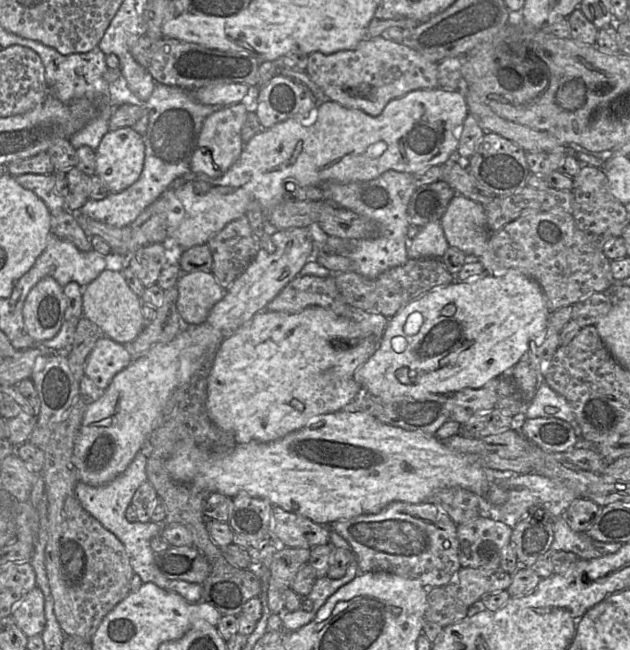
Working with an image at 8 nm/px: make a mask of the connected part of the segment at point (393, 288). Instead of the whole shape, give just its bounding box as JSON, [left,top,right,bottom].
[335,258,455,318]

